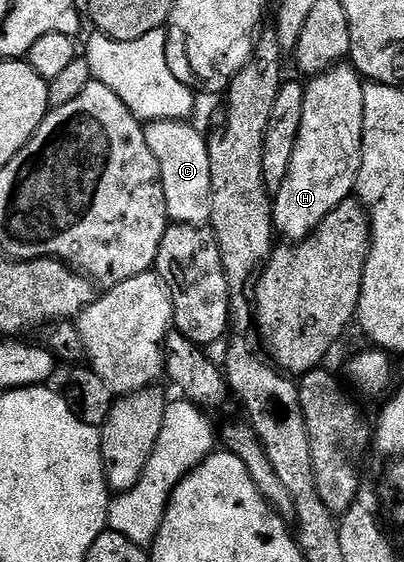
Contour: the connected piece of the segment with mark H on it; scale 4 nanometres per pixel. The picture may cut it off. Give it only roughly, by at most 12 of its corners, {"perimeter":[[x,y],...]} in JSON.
{"perimeter":[[352,65],[304,84],[291,169],[272,196],[285,241],[354,194],[363,89]]}

